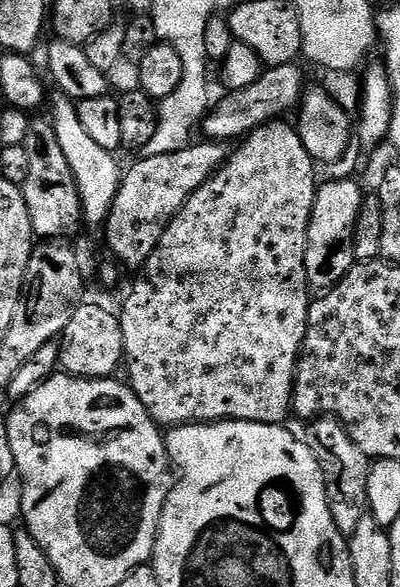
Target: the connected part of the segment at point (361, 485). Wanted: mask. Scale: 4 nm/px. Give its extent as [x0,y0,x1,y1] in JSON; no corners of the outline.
[305,414,372,538]

